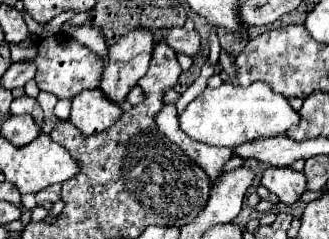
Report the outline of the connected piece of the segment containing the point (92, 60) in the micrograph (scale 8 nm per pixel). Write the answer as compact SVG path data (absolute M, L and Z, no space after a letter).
M55 34L55 36L39 40L37 56L31 62L37 66L37 74L35 74L37 86L45 92L55 94L57 98L67 98L67 100L71 100L83 90L97 88L101 82L101 74L103 74L101 58L95 52L91 52L87 46L79 44L77 40L65 34L63 36Z

